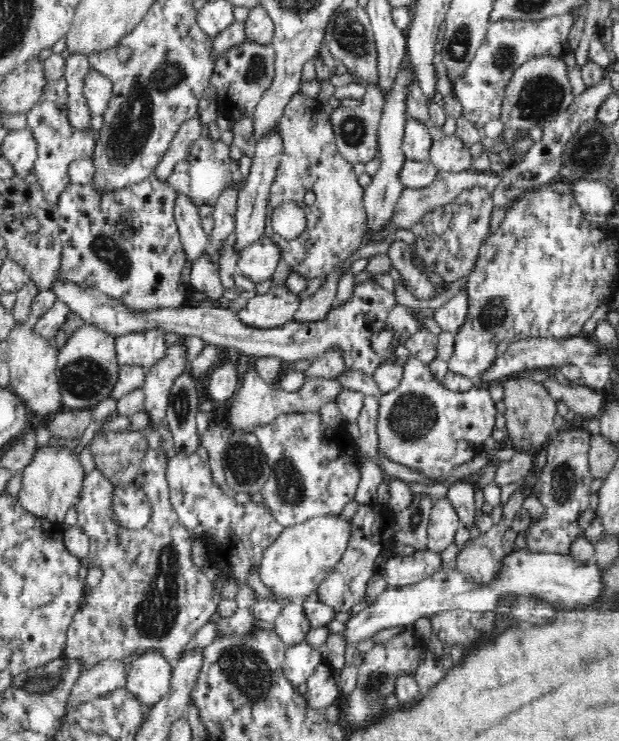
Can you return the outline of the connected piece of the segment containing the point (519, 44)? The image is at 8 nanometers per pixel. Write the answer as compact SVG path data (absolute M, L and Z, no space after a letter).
M570 8L560 16L537 21L504 20L490 24L467 76L453 86L453 92L463 108L462 116L476 123L481 130L486 122L499 120L504 93L516 70L533 57L562 59L570 50L568 37L576 16L577 8Z

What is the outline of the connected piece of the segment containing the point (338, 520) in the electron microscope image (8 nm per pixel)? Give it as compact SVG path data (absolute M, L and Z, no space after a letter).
M324 515L283 528L282 534L276 538L277 542L264 552L259 568L261 582L282 602L302 601L308 596L315 595L324 578L343 558L351 542L352 530L353 522L339 515Z

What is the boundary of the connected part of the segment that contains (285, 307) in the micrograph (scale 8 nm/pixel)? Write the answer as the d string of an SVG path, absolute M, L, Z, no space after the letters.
M274 284L267 294L250 298L236 316L247 328L272 330L293 320L299 304L299 296L288 293L284 284Z

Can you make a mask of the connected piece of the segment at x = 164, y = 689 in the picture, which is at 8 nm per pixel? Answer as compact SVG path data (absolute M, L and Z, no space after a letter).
M156 651L146 652L133 659L125 687L138 702L154 706L169 691L172 665Z

